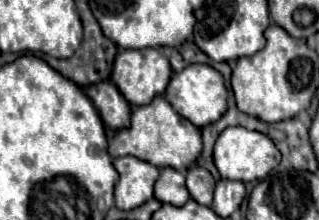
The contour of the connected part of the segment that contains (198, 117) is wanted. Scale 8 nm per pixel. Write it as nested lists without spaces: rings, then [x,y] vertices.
[[[190,64],[182,72],[176,72],[172,76],[164,96],[172,104],[172,108],[176,108],[176,112],[180,116],[184,116],[186,120],[190,120],[192,124],[202,128],[202,126],[216,122],[226,112],[228,92],[226,92],[226,86],[224,86],[224,78],[218,70],[214,70],[208,64]]]

